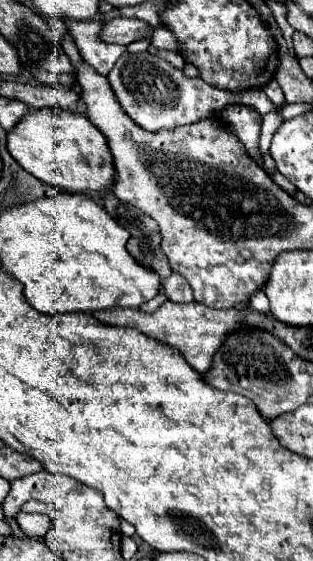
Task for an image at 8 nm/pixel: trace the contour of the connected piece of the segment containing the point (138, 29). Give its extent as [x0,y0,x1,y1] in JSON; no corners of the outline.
[100,18,152,44]

